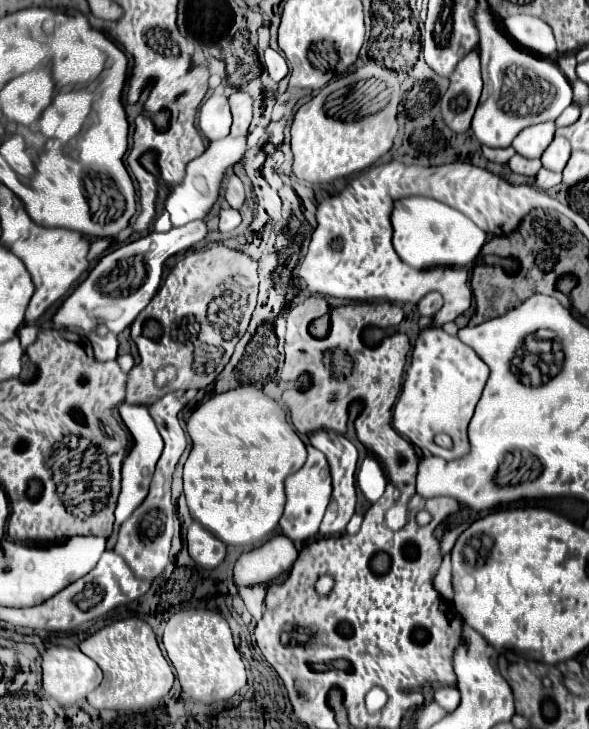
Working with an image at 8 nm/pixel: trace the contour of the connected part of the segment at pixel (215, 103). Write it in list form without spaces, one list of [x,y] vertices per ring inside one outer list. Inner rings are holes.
[[[214,93],[200,107],[198,127],[208,141],[216,141],[230,133],[230,125],[232,125],[232,115],[230,115],[228,99],[226,95]]]

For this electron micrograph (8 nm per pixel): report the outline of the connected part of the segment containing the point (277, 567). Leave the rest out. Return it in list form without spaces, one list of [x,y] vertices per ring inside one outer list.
[[[276,535],[264,545],[246,551],[234,565],[236,585],[258,585],[276,579],[278,575],[292,569],[298,551],[290,537]]]

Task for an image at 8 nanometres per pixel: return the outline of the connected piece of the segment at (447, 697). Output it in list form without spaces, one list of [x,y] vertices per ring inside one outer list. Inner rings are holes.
[[[442,687],[436,691],[434,697],[446,711],[454,711],[460,703],[460,691],[456,687]]]

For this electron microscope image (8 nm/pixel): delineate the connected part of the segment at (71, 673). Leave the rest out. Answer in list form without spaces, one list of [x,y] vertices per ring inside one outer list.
[[[48,645],[42,655],[42,671],[44,671],[44,679],[42,679],[44,691],[62,705],[70,705],[84,699],[102,681],[100,667],[90,657],[86,657],[78,647]]]

